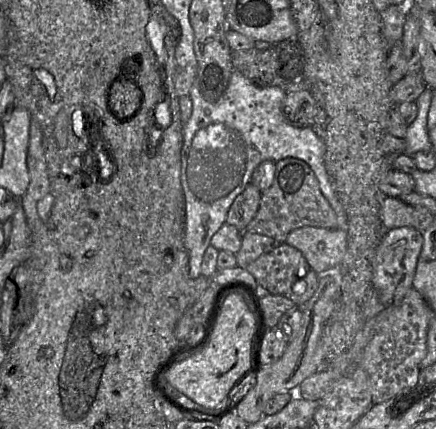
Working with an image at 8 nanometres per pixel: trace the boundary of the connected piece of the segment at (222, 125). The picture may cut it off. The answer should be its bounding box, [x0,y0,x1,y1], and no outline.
[180,69,346,278]

